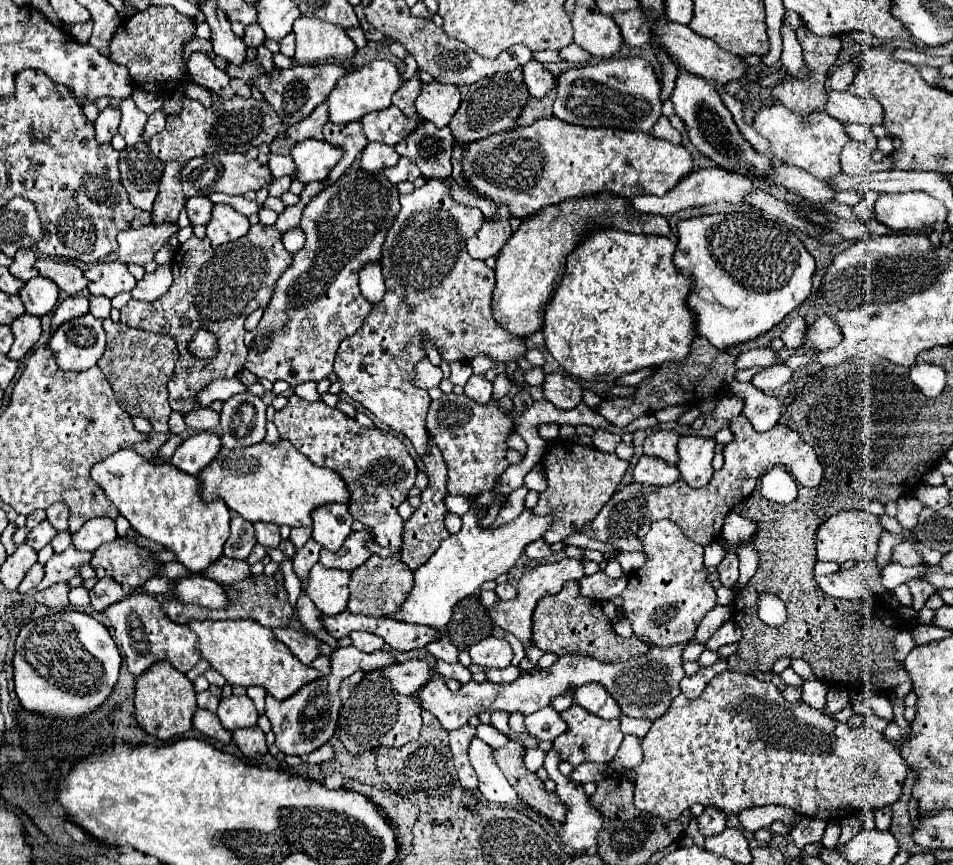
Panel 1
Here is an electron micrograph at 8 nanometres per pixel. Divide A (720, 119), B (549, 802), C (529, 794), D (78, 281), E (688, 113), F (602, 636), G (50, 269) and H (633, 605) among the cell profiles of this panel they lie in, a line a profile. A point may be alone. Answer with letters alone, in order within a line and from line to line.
A E
B C
D G
F
H

